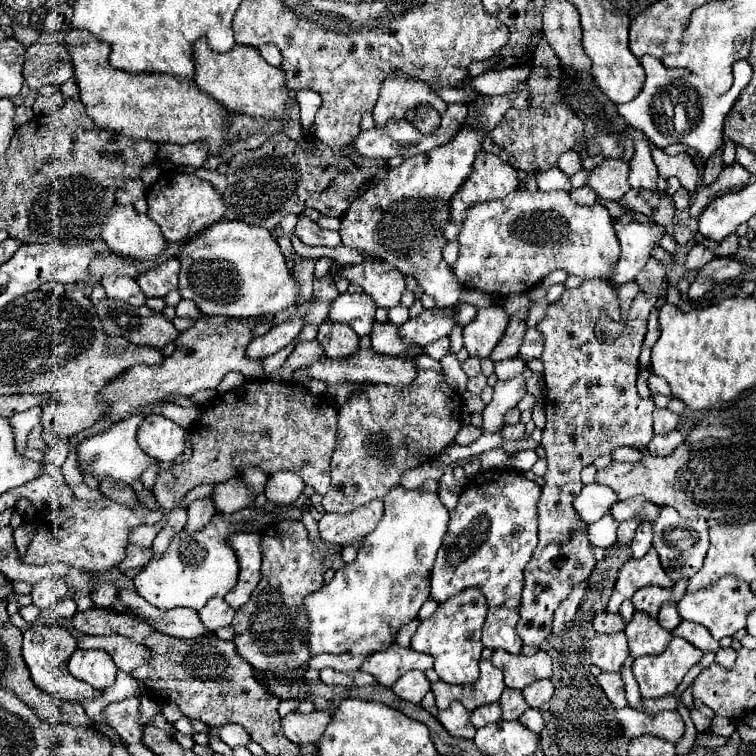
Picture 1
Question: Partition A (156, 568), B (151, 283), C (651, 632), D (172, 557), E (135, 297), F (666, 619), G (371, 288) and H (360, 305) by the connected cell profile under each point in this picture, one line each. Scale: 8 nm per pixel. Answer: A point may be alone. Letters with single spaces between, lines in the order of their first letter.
A D
B
C
E
F
G
H

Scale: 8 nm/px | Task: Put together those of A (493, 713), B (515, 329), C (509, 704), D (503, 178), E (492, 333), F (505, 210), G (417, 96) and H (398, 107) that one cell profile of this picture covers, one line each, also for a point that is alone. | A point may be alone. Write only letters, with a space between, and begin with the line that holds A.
A
B
C
D
E
F
G H

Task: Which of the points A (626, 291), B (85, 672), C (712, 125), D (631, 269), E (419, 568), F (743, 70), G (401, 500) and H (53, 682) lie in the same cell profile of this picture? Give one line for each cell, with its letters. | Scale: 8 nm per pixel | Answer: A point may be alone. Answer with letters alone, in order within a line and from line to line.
A
B
C F
D
E G
H

